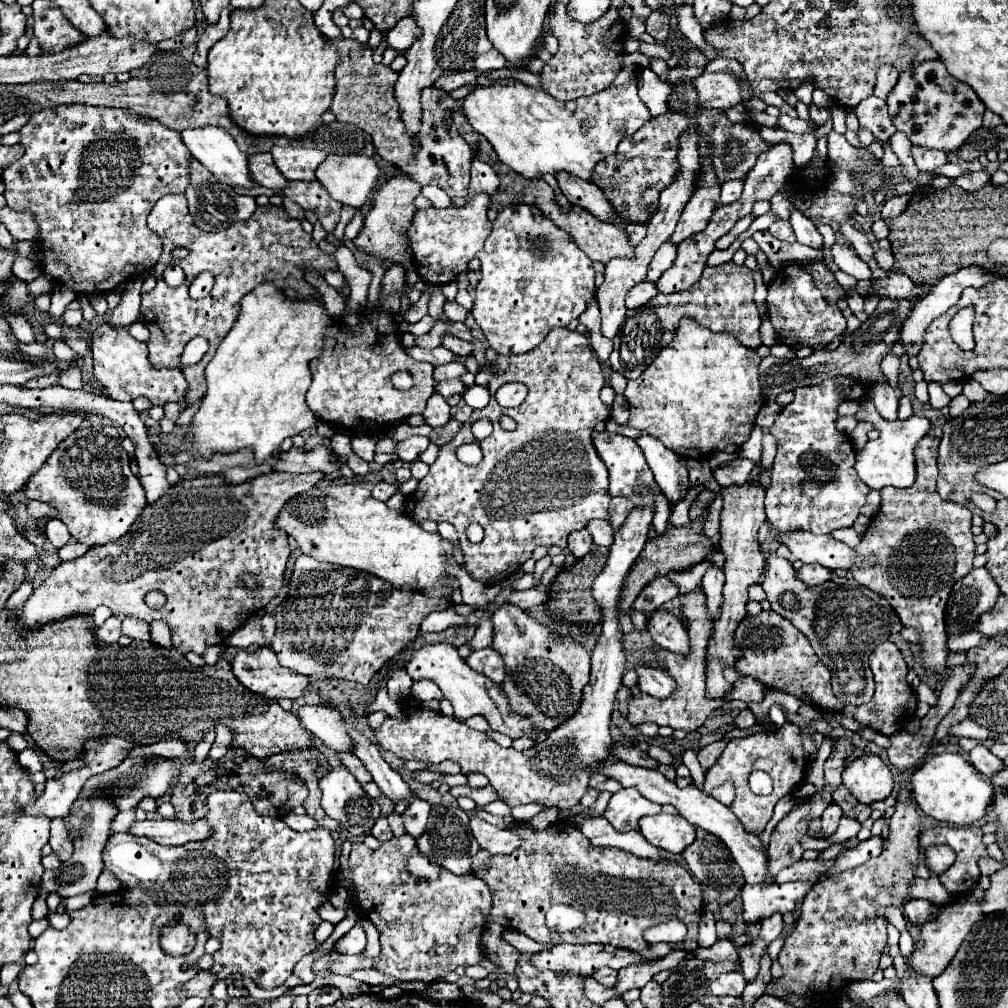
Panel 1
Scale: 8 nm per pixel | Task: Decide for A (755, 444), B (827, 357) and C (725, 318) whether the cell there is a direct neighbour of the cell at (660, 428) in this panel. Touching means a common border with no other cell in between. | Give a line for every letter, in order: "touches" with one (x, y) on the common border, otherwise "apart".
A: touches (747, 439)
B: touches (760, 380)
C: touches (701, 326)

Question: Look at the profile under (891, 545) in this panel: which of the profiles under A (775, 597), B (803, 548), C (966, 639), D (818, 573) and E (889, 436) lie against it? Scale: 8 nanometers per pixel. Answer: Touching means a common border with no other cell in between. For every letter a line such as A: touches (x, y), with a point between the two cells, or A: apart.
A: touches (884, 599)
B: touches (858, 553)
C: touches (946, 644)
D: apart
E: touches (917, 468)

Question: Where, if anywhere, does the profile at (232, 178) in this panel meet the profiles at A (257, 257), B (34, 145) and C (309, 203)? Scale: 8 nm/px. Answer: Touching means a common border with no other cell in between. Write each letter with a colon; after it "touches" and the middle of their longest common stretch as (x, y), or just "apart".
A: apart
B: touches (186, 146)
C: apart

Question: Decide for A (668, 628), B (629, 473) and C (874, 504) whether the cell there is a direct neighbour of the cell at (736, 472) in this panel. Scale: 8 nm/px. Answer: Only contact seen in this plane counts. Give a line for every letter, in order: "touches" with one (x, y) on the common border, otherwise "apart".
A: apart
B: apart
C: apart

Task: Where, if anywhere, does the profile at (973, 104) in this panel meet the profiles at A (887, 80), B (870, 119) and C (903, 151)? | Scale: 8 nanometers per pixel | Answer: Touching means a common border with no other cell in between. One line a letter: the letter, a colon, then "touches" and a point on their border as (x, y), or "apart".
A: touches (894, 86)
B: touches (889, 115)
C: touches (906, 135)

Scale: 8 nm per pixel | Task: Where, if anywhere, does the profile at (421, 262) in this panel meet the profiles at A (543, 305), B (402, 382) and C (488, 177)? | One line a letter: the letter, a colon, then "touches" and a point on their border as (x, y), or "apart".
A: touches (485, 240)
B: apart
C: touches (481, 192)

